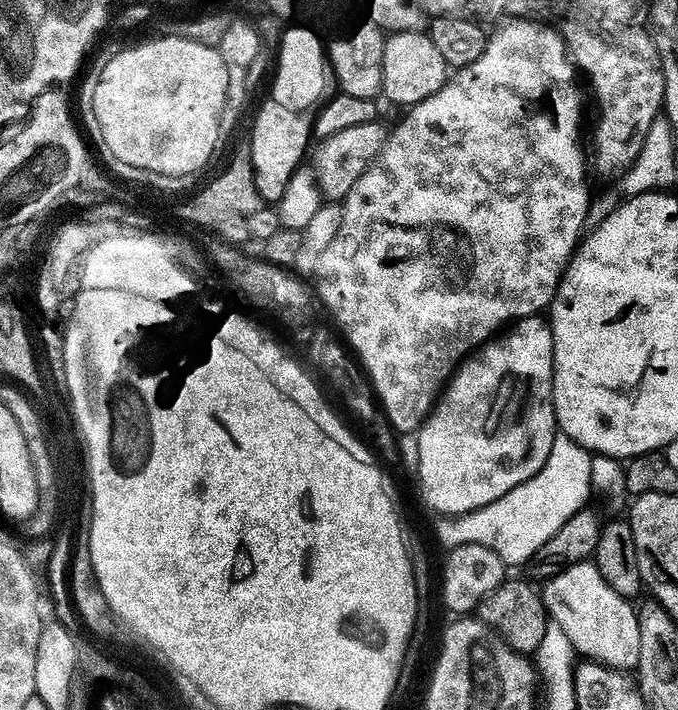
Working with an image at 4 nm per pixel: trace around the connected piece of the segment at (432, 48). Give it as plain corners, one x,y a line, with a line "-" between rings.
427,31
397,32
384,41
384,61
382,62
383,99
397,104
401,110
407,110
416,104
434,98
450,79
450,69
446,58
432,41

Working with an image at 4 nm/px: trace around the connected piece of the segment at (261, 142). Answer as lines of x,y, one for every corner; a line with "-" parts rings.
269,99
268,104
260,108
256,116
256,125
252,128
252,165
256,171
258,186
265,205
279,205
291,184
295,172
305,163
308,143
314,140
314,120
311,115
294,110
286,110
277,100

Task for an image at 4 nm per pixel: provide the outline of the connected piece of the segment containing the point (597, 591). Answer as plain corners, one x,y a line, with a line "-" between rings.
595,563
575,564
558,573
542,588
548,615
562,630
581,657
597,664
604,664
615,672
635,673
642,658
642,630
640,617
633,601
614,594
606,586
606,578
596,569

